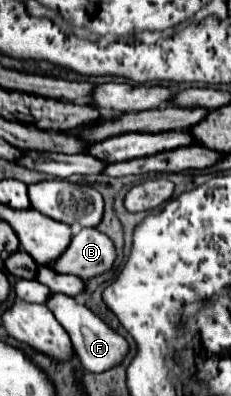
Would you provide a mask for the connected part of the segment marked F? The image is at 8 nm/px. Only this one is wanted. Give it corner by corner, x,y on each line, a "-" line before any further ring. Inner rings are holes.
51,294
51,302
47,304
47,308
55,314
55,318
61,322
61,326
65,326
65,330
71,336
75,352
77,352
85,370
89,370
89,372
111,370
117,364
121,364
125,360
125,356
129,354
129,342
119,332
109,328
87,306
79,304
75,298
65,296
65,294

